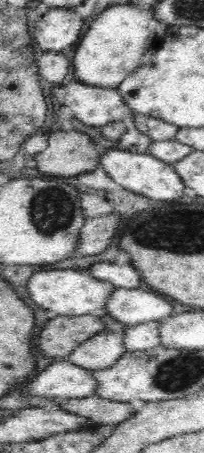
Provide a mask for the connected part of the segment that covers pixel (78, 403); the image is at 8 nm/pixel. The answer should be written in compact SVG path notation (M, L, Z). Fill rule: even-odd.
M93 394L83 398L53 397L62 411L90 420L96 425L116 425L135 414L137 405L132 402L107 400Z

